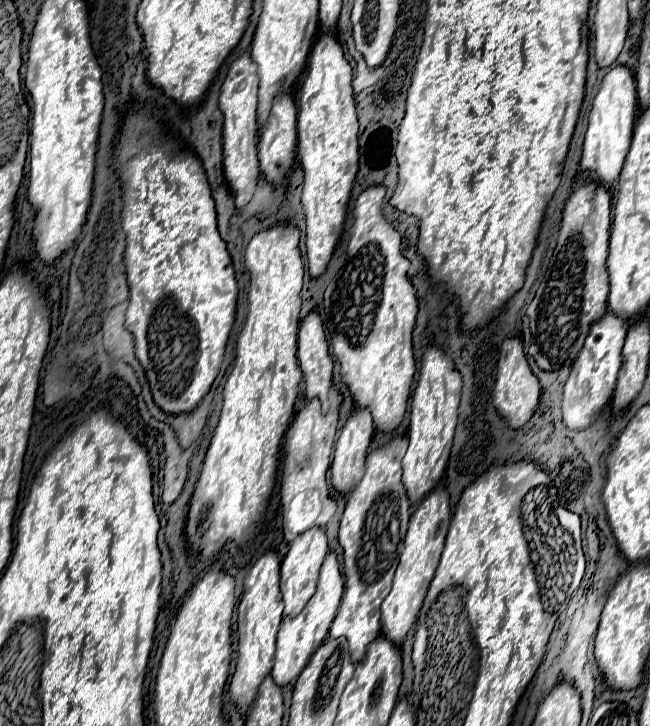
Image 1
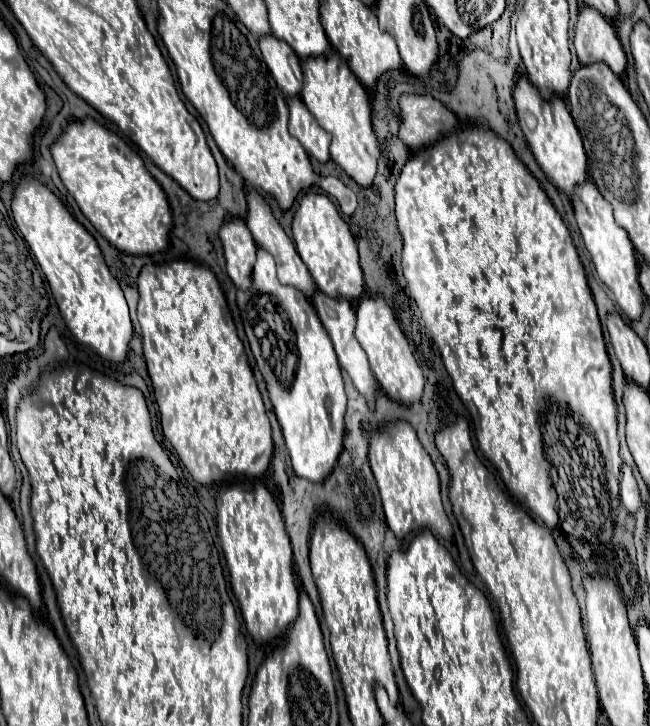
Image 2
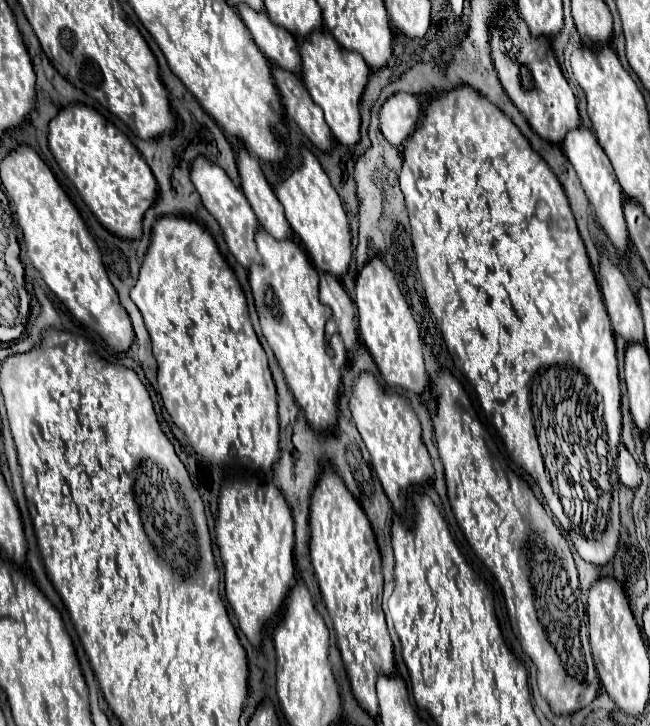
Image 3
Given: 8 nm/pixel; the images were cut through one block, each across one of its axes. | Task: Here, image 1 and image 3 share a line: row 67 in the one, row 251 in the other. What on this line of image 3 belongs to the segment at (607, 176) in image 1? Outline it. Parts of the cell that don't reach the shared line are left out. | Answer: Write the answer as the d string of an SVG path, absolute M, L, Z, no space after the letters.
M582 126L576 128L576 130L572 130L566 136L562 148L564 148L564 154L568 156L568 160L572 162L572 166L578 172L582 188L584 188L588 200L590 200L590 206L594 208L596 222L608 234L610 242L618 250L618 254L624 256L624 252L628 248L628 230L626 230L626 220L624 220L624 194L622 194L622 188L618 184L618 178L614 174L614 168L612 168L608 156L600 148L596 136L588 128L582 128Z

